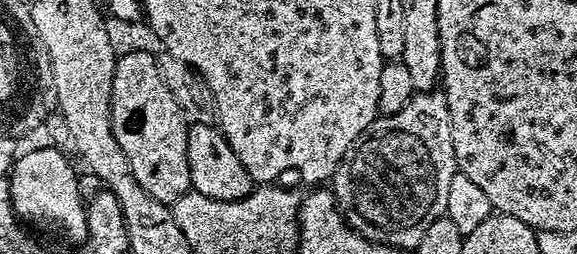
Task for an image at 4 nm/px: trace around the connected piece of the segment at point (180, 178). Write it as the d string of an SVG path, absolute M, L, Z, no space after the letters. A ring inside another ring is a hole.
M135 49L132 53L120 52L115 59L111 80L111 130L121 151L125 151L125 159L129 159L131 174L137 183L141 183L141 187L145 187L145 191L149 191L149 195L153 195L153 199L174 203L191 189L187 162L188 128L188 118L159 74L157 57L143 49Z

